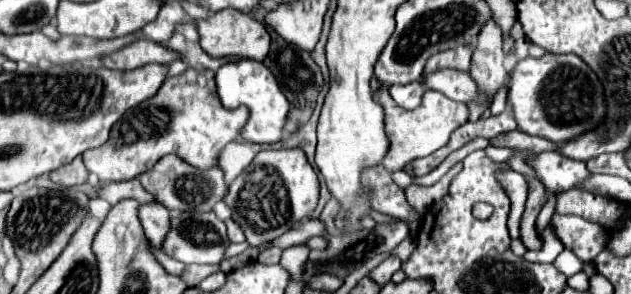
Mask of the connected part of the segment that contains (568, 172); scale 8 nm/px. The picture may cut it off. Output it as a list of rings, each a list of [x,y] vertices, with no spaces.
[[[542,152],[536,160],[530,160],[528,164],[534,166],[538,179],[548,193],[572,189],[590,174],[584,162],[564,158],[558,152]]]

